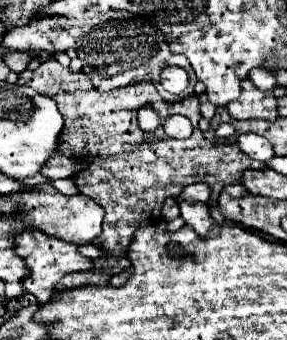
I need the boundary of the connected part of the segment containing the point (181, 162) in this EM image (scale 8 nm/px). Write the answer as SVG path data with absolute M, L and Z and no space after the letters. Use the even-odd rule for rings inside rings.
M55 58L41 62L41 66L33 72L21 72L17 84L31 86L39 94L47 94L57 102L59 112L65 118L61 154L93 154L95 162L77 174L77 188L81 194L93 198L105 208L103 234L95 244L105 248L109 256L125 256L135 230L161 222L163 202L167 198L175 198L185 186L195 182L209 184L211 216L217 224L223 224L225 219L216 204L223 186L241 184L245 170L267 170L263 162L249 158L237 142L215 144L203 136L203 146L199 146L197 126L193 136L187 140L173 140L165 136L161 126L153 132L143 132L139 126L133 126L133 110L137 110L137 106L133 106L133 94L137 94L133 86L99 92L90 88L88 75L71 72ZM133 130L137 130L137 138L133 138Z

